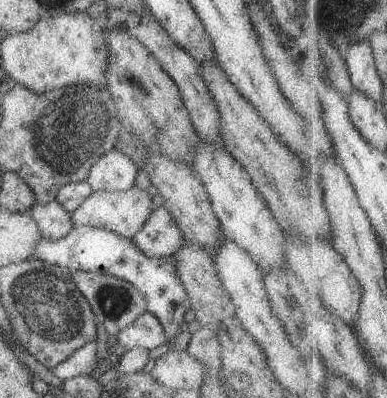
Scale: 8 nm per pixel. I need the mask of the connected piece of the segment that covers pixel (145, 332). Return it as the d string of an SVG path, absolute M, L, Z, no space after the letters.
M145 311L134 321L116 333L116 341L125 350L144 348L146 351L165 345L166 335L160 322L149 311Z

